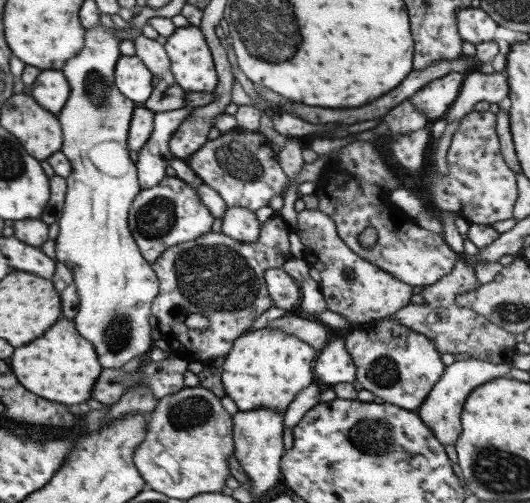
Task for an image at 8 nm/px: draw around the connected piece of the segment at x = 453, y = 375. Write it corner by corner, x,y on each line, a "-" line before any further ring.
475,357
454,361
454,363
445,367
440,380
432,387
428,396
416,411
418,417
428,425
428,428
432,429
434,436
444,446
448,446
448,444
454,445
456,438
458,438
460,432
462,432
460,414
462,414
462,410
464,410
462,406
464,406
468,394
470,394
476,386
480,386
480,384
484,384
484,382
488,382
488,380
509,376
511,367
509,363
492,364
491,362

